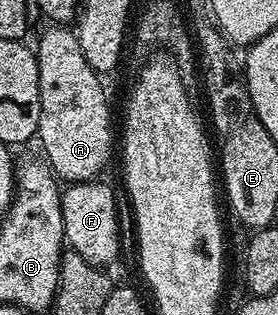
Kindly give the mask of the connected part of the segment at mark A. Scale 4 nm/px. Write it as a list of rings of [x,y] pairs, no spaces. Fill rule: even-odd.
[[[46,26],[38,36],[36,43],[36,55],[38,57],[38,73],[40,74],[40,122],[38,123],[37,143],[42,143],[42,148],[46,151],[45,163],[52,169],[55,177],[62,182],[77,182],[79,180],[92,180],[101,177],[102,167],[110,160],[110,143],[115,143],[116,136],[110,133],[110,104],[106,101],[106,92],[102,89],[103,77],[94,71],[88,58],[84,58],[84,50],[80,50],[80,42],[77,35],[66,26]]]

